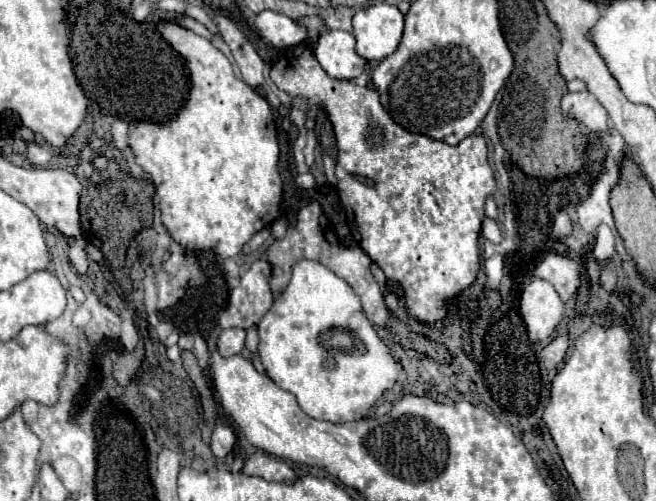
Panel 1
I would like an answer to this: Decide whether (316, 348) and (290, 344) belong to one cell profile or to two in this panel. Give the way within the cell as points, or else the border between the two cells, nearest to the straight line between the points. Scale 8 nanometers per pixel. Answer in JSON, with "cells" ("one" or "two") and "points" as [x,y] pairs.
{"cells":"one","points":[[303,343]]}

